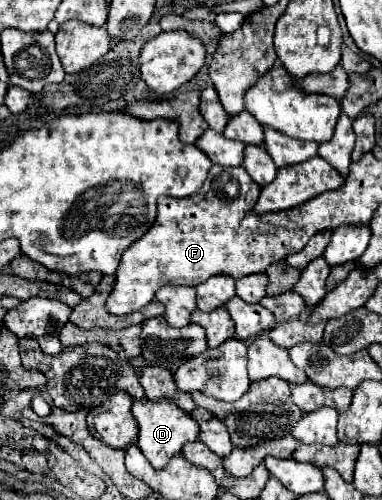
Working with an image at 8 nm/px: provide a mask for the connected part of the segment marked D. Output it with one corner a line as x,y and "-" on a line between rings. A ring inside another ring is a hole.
143,400
143,404
133,404
133,416
139,422
137,446
155,468
163,468
171,456
181,452
185,442
193,442
199,436
199,426
191,418
191,414
179,412
175,404
169,404
169,400

